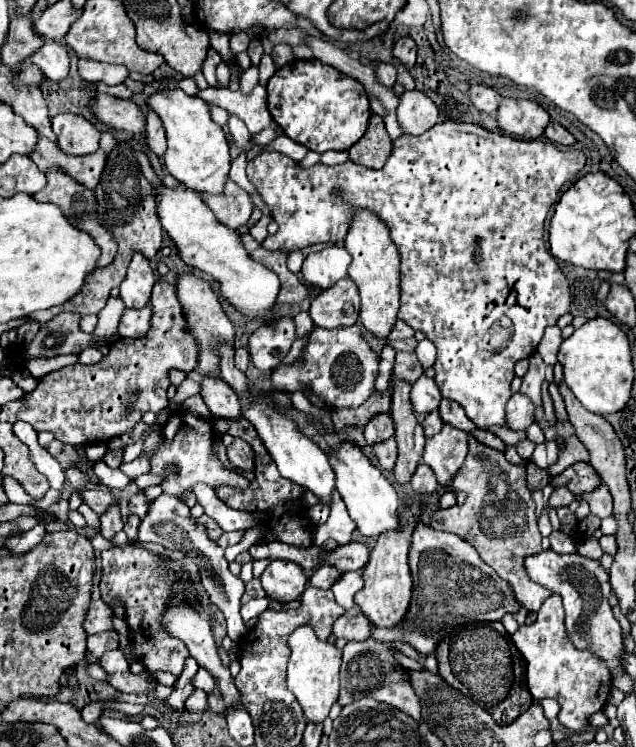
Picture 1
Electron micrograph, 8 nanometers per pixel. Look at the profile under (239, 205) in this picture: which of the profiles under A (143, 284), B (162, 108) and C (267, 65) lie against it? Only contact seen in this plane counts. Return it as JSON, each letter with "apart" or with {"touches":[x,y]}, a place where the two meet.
{"A":"apart","B":{"touches":[218,193]},"C":"apart"}

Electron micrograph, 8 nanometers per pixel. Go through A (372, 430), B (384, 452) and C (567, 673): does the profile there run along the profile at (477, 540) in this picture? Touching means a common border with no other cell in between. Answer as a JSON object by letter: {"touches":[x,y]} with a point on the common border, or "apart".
{"A":"apart","B":"apart","C":{"touches":[543,600]}}

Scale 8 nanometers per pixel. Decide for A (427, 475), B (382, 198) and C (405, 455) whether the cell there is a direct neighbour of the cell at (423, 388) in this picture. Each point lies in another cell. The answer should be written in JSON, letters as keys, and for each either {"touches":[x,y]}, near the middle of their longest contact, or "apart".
{"A":"apart","B":{"touches":[438,388]},"C":{"touches":[410,399]}}

